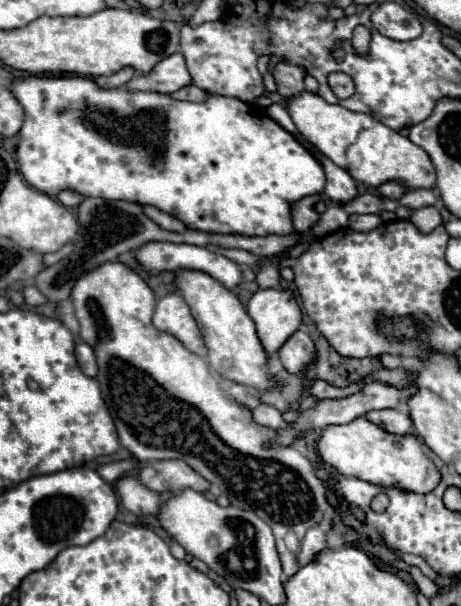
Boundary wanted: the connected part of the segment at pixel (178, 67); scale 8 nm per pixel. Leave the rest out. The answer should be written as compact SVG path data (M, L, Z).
M182 53L170 55L164 59L164 63L158 63L152 69L152 75L138 75L134 81L130 81L128 89L138 91L160 91L160 93L174 93L186 85L192 85L192 77L188 73L186 61Z

